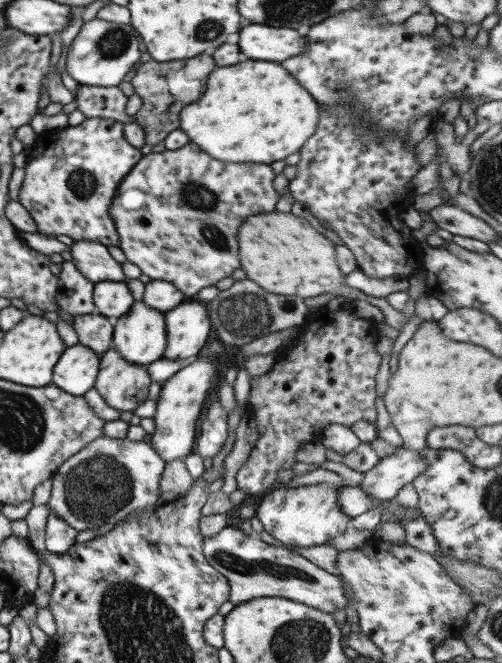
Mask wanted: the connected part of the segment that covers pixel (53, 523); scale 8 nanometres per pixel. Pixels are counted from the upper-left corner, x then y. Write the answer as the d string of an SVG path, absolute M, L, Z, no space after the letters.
M48 508L43 541L46 552L57 555L65 553L77 540L78 533Z

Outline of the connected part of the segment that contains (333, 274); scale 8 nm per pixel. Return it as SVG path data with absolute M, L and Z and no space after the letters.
M269 212L259 216L247 216L237 232L239 242L239 262L241 270L245 272L247 280L253 280L257 286L271 294L283 294L283 296L301 296L301 298L313 298L323 292L340 290L342 276L335 264L335 248L325 236L315 232L305 220L293 216L293 214L281 214L281 212Z

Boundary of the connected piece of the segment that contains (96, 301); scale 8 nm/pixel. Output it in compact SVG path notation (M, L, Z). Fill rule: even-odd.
M101 281L92 288L92 301L99 315L112 321L129 310L134 303L126 282Z

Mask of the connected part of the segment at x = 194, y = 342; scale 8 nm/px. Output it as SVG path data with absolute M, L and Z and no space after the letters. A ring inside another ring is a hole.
M186 301L164 312L166 347L163 357L169 360L197 357L211 328L206 309L204 303Z

